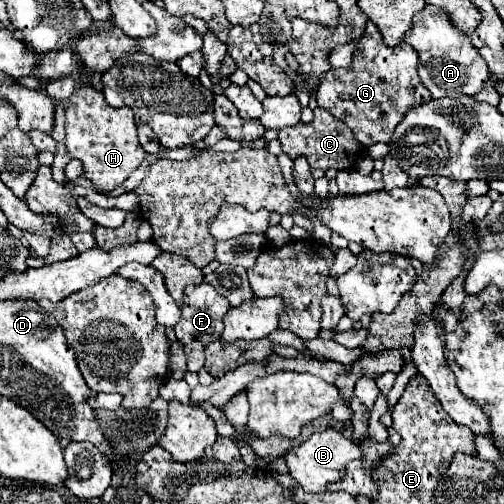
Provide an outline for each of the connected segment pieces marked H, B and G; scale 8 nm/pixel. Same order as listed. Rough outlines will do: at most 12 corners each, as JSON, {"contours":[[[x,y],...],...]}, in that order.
{"contours":[[[93,86],[67,102],[67,150],[99,192],[141,166],[133,112]],[[327,428],[285,454],[305,492],[325,494],[361,448]],[[369,20],[353,68],[329,70],[317,104],[359,144],[389,144],[431,100],[417,50]]]}

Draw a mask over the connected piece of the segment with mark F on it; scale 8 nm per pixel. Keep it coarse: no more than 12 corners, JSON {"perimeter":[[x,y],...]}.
{"perimeter":[[207,284],[187,288],[175,326],[183,346],[223,332],[231,304]]}

